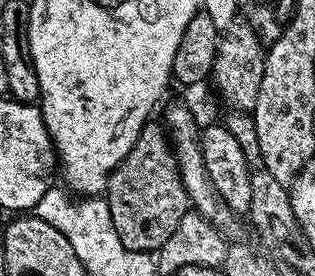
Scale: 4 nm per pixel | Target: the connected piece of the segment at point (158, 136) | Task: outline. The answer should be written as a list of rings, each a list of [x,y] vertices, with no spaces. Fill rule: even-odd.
[[[160,121],[146,122],[131,152],[127,152],[125,159],[109,175],[107,201],[119,240],[123,240],[128,250],[146,252],[157,252],[167,243],[179,220],[191,210],[177,167],[177,157],[173,155],[168,133]]]

